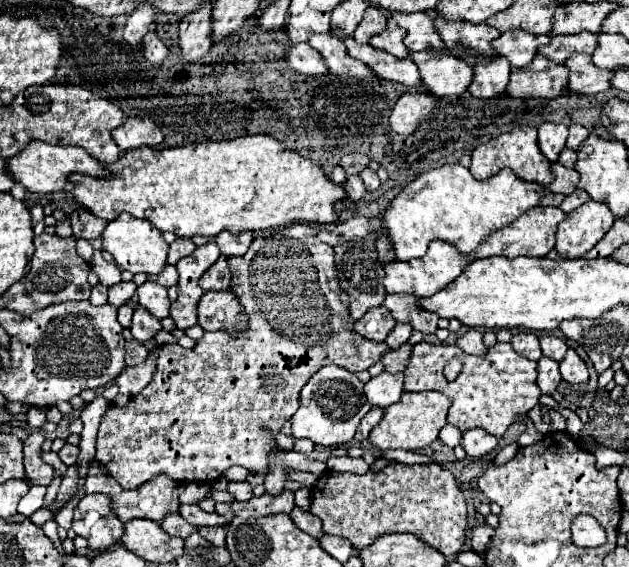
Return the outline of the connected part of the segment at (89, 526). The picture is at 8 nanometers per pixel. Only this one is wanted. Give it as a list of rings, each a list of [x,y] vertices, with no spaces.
[[[92,493],[80,499],[74,509],[72,529],[96,551],[108,549],[124,535],[124,523],[114,513],[112,499],[104,493]]]

